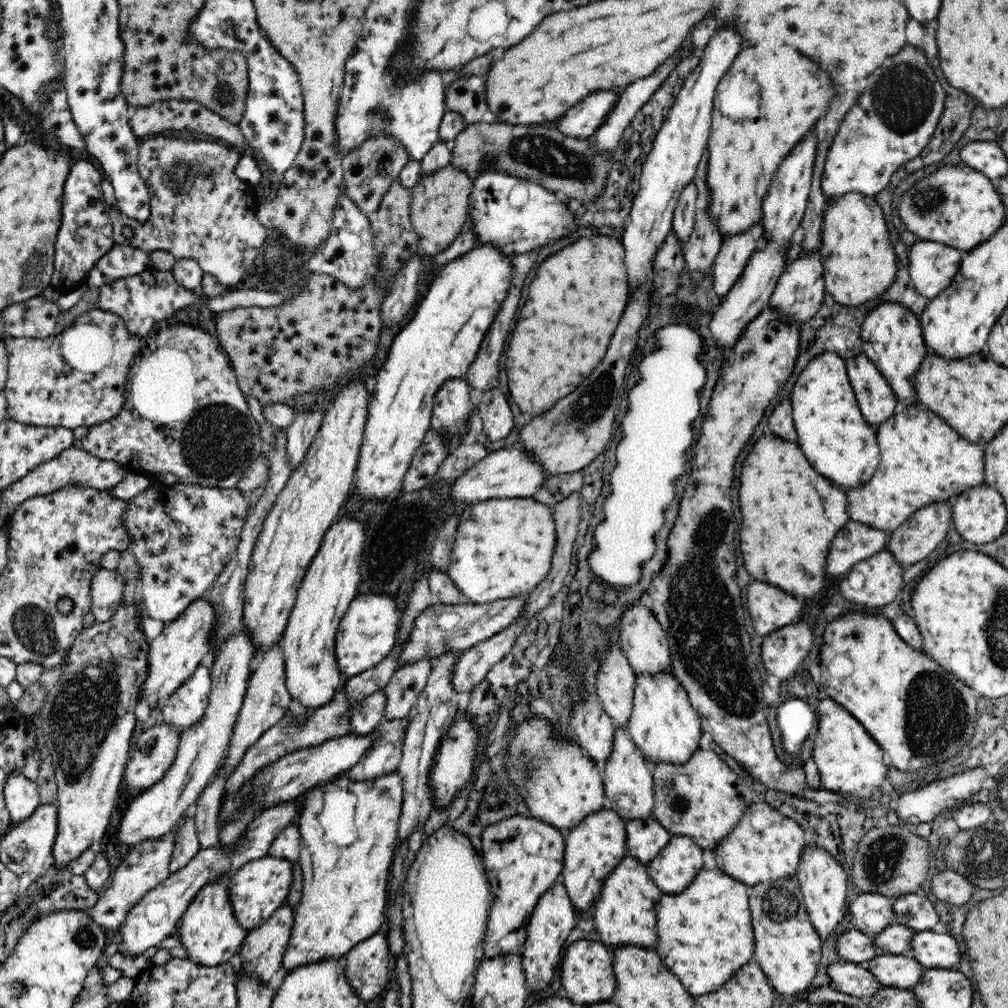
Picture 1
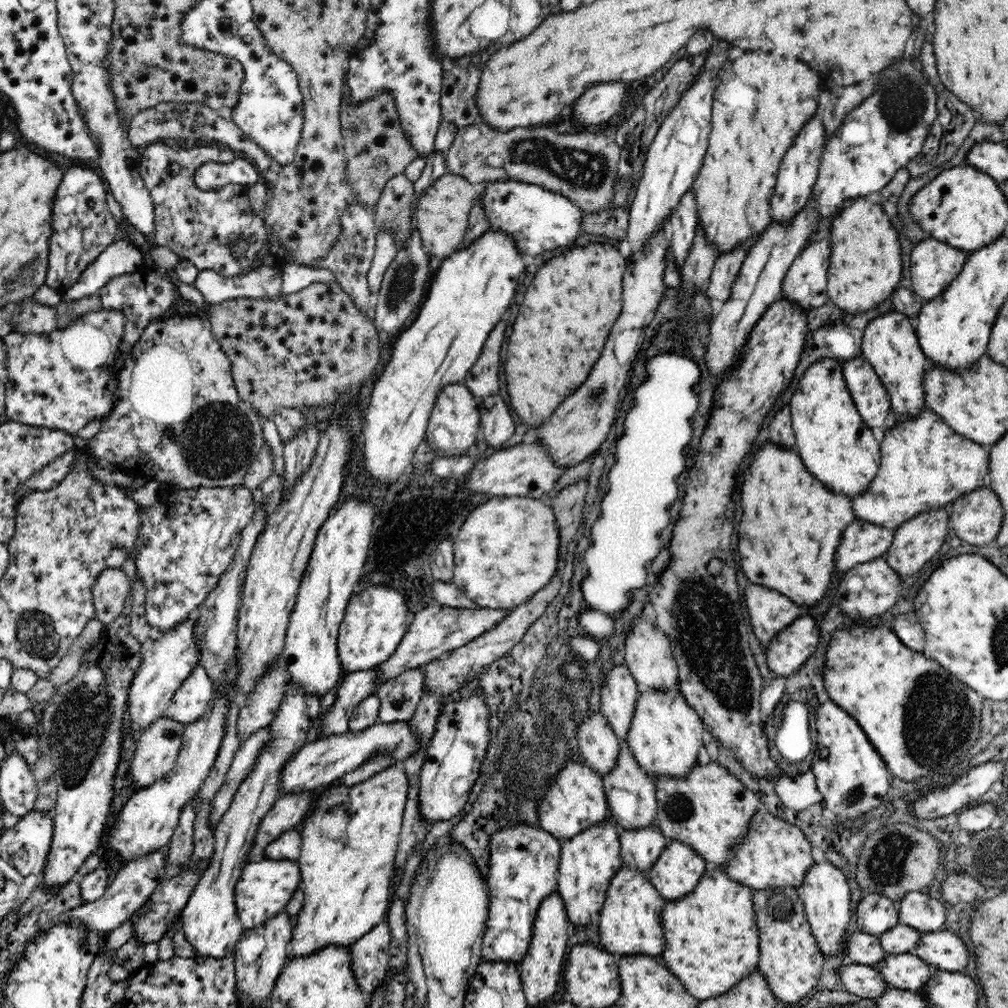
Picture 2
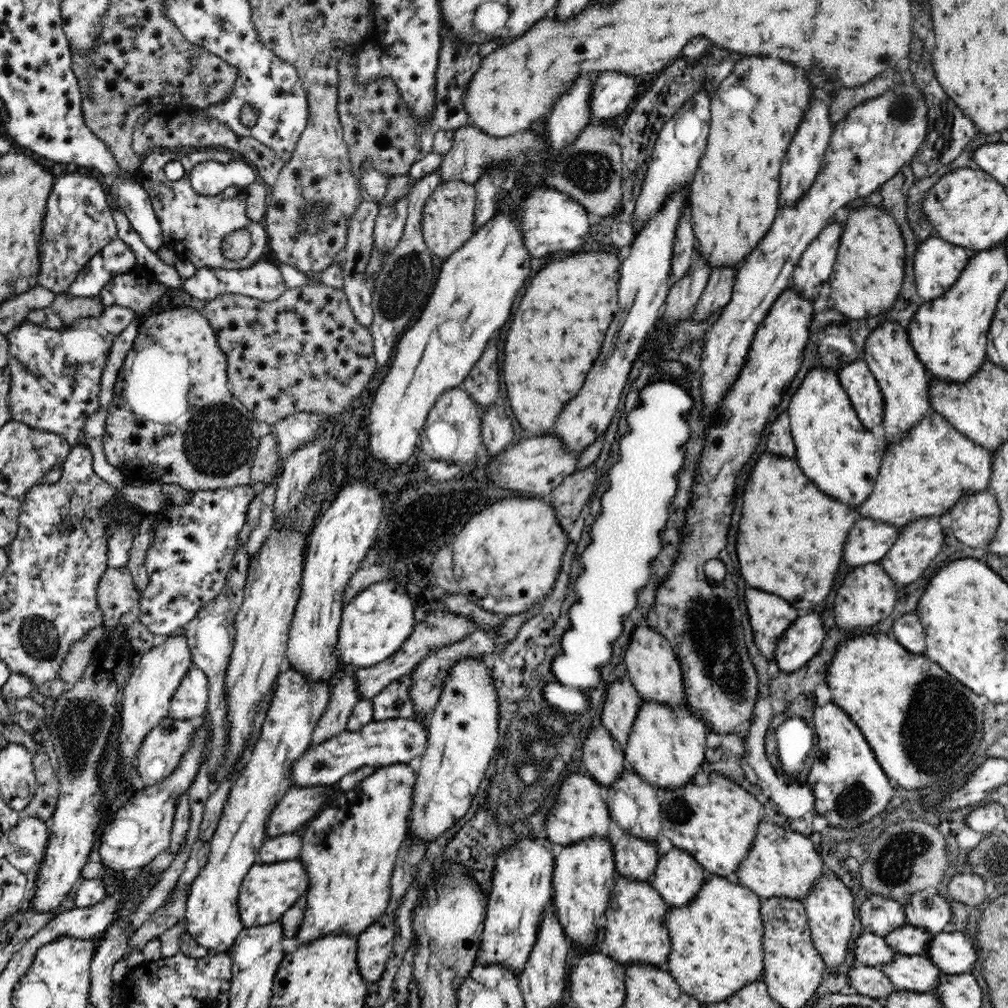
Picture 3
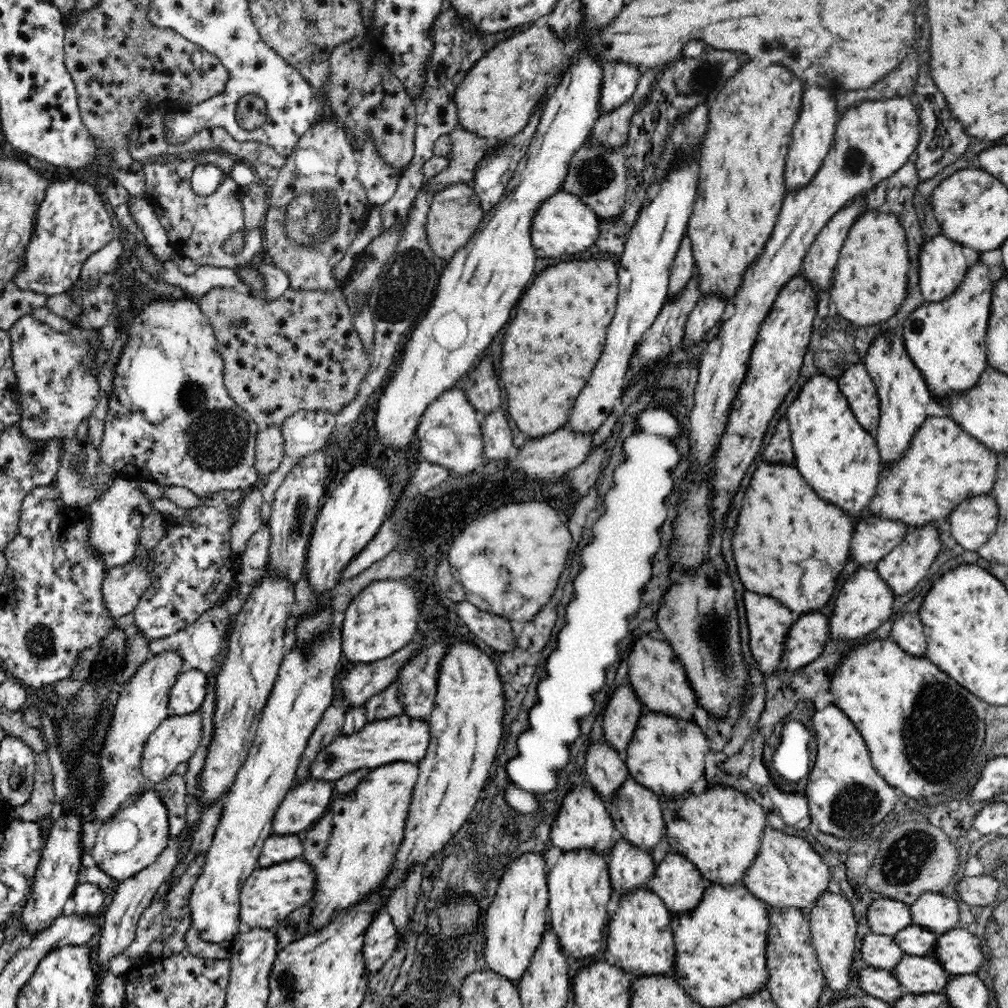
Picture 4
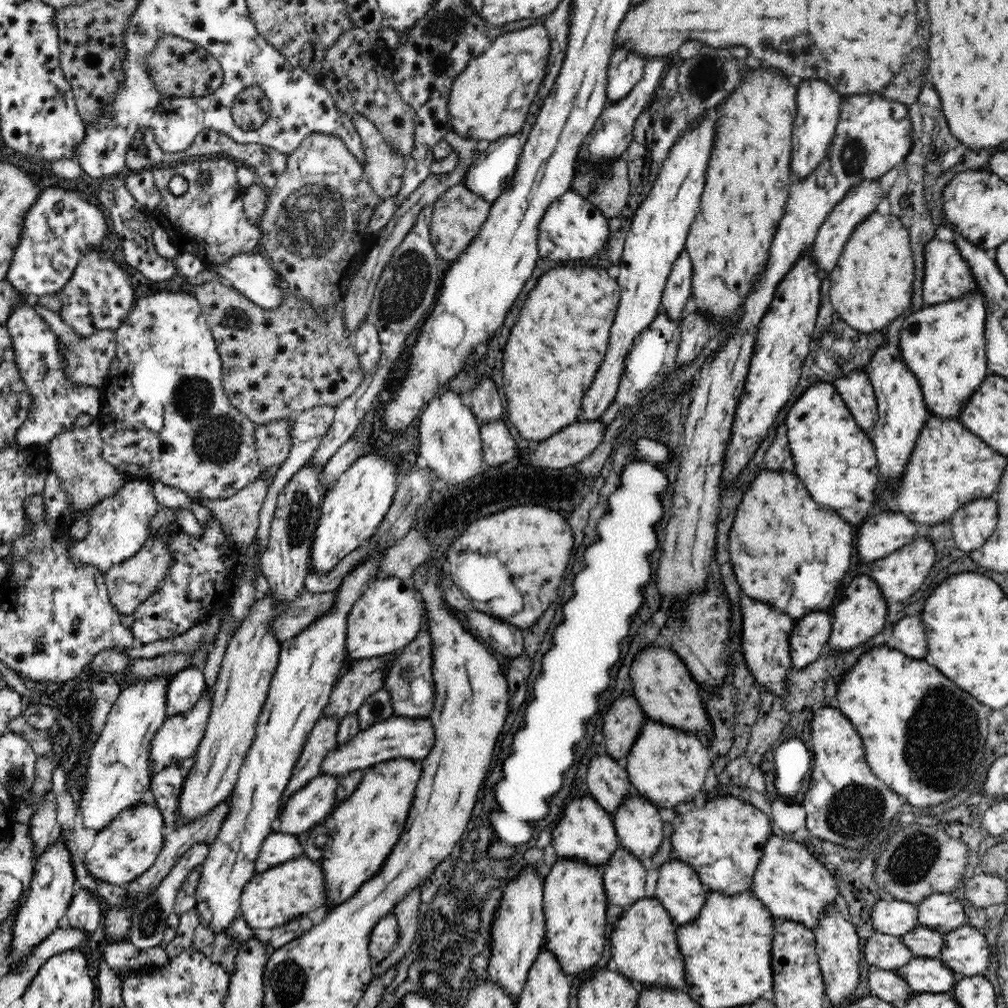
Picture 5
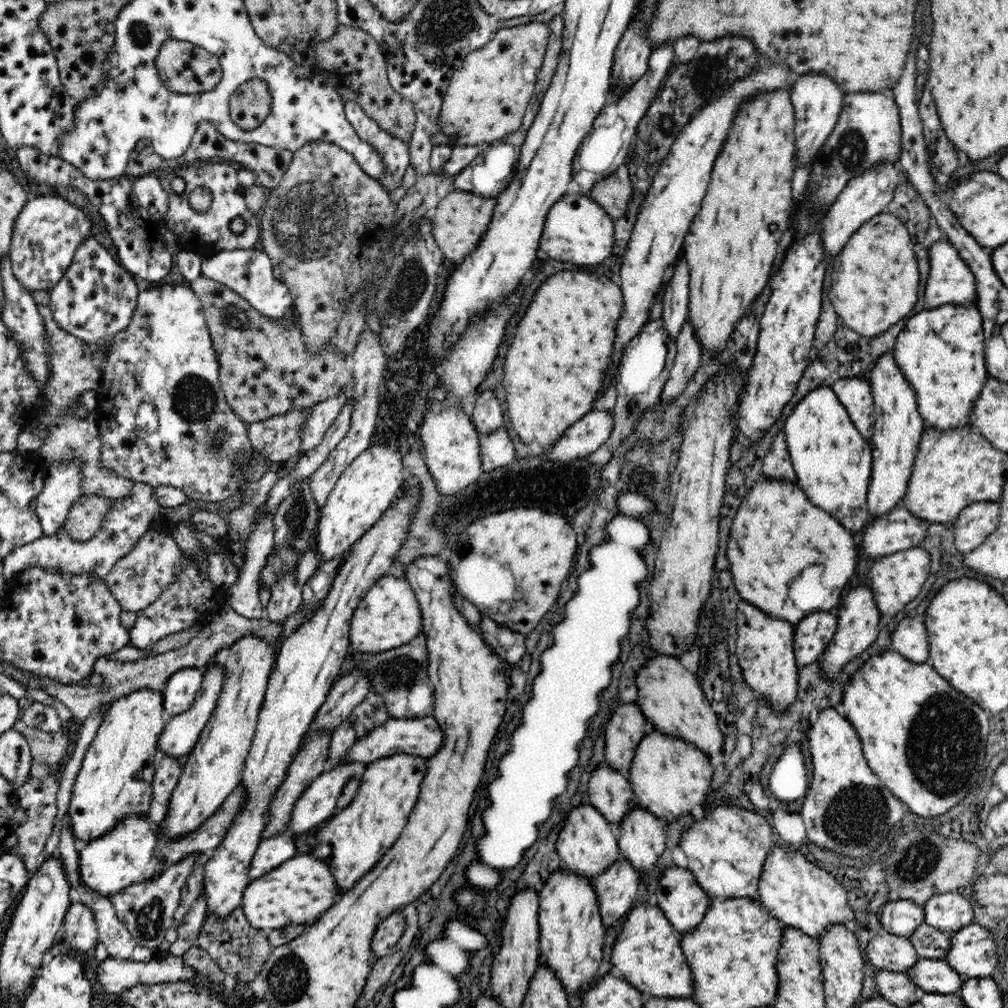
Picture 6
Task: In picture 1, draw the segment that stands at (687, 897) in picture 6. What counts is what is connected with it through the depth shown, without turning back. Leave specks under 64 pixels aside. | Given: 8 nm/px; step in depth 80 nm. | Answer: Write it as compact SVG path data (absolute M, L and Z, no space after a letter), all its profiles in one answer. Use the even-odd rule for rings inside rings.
M674 835L660 851L660 854L646 865L648 875L652 877L664 896L676 896L688 888L695 881L698 872L704 869L702 856L704 856L704 850L698 847L694 840L686 836Z

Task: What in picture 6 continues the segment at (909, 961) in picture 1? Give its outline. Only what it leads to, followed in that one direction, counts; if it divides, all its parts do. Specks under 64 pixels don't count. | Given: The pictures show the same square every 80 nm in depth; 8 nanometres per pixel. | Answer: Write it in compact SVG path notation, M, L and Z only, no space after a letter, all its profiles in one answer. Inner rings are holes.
M919 959L907 975L926 993L958 994L966 978L946 961Z

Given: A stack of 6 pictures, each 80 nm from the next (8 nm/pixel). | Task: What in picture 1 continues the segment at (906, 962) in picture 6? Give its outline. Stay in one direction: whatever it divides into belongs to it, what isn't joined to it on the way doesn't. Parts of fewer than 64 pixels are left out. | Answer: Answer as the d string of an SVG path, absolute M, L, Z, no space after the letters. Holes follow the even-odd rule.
M852 928L838 936L837 949L843 961L859 965L872 962L880 954L872 937L859 931L855 932Z

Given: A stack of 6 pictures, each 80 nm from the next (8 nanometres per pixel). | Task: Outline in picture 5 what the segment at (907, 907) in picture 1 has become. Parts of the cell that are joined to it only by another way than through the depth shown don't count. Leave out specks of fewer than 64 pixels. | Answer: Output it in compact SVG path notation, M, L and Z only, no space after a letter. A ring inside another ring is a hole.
M934 893L918 906L918 923L943 935L966 924L964 905L951 893Z

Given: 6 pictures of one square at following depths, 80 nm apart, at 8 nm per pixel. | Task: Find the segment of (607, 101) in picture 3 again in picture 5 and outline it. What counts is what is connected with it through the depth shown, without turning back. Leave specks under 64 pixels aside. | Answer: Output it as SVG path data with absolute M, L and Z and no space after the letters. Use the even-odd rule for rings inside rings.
M615 46L608 69L608 104L618 102L642 79L646 58L627 46Z

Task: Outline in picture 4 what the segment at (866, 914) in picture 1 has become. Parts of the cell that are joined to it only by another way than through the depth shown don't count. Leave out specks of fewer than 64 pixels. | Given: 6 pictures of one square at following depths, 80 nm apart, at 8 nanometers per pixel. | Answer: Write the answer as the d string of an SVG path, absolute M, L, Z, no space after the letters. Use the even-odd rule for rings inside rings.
M887 897L872 901L872 904L868 906L868 924L872 928L871 933L894 936L900 930L914 925L910 907L903 902L888 899Z

